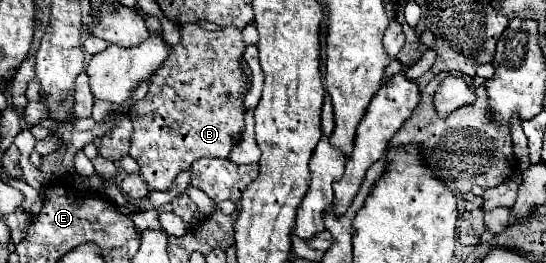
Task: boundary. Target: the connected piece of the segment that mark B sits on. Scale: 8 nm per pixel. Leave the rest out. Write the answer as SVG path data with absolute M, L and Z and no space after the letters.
M184 24L180 28L182 42L170 50L170 58L158 66L150 76L148 94L134 104L134 142L130 156L138 162L140 174L150 190L168 190L174 178L190 168L200 158L226 158L232 146L240 140L244 132L244 82L240 70L240 58L244 52L242 34L238 28L224 28L220 32L210 32L198 24Z

